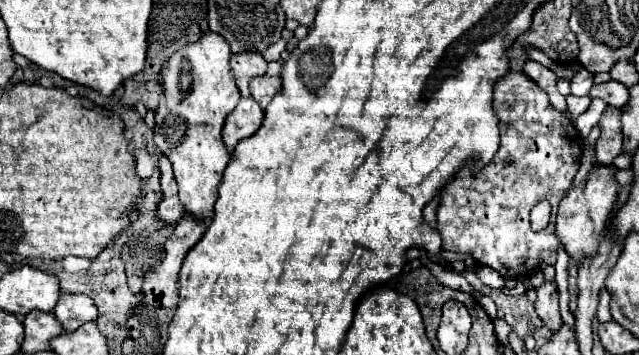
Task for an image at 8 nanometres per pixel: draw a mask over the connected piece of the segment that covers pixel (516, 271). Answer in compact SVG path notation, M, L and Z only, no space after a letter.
M508 72L496 82L492 106L500 120L500 148L492 162L476 172L470 170L470 166L462 166L456 178L446 186L438 208L438 232L444 240L444 250L472 254L472 258L498 270L504 278L528 278L534 274L540 262L556 264L558 250L554 220L550 220L548 228L534 232L530 228L530 210L538 202L546 200L552 206L552 214L558 212L558 202L566 196L566 190L570 188L572 178L580 166L582 138L578 130L574 130L572 122L550 106L546 92L524 72Z

